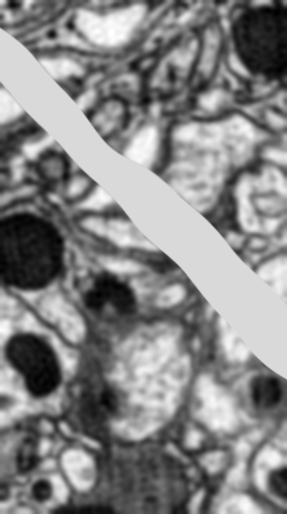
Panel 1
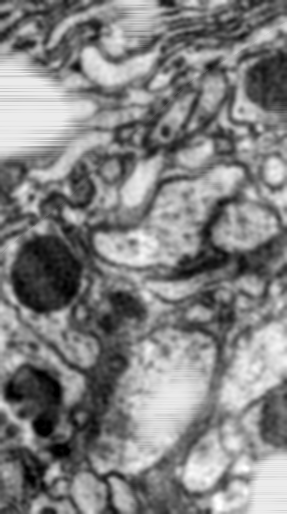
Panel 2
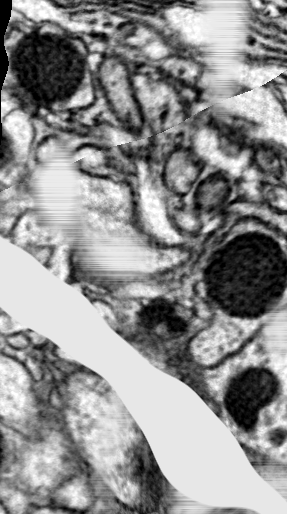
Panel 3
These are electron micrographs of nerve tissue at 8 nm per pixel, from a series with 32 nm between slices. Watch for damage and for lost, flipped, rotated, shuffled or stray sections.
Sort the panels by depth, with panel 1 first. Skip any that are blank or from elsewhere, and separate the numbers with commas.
1, 3, 2

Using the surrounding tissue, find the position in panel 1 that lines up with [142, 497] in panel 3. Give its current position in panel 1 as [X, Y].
[103, 429]

